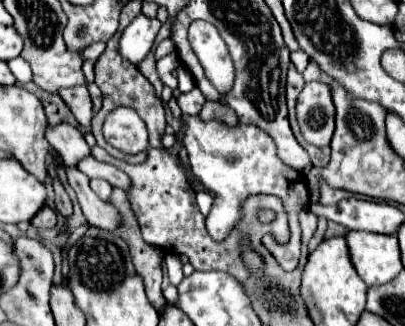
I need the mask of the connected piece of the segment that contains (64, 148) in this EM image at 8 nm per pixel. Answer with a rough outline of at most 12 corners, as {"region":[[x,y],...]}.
{"region":[[71,124],[47,128],[47,142],[65,166],[89,156],[89,146]]}

